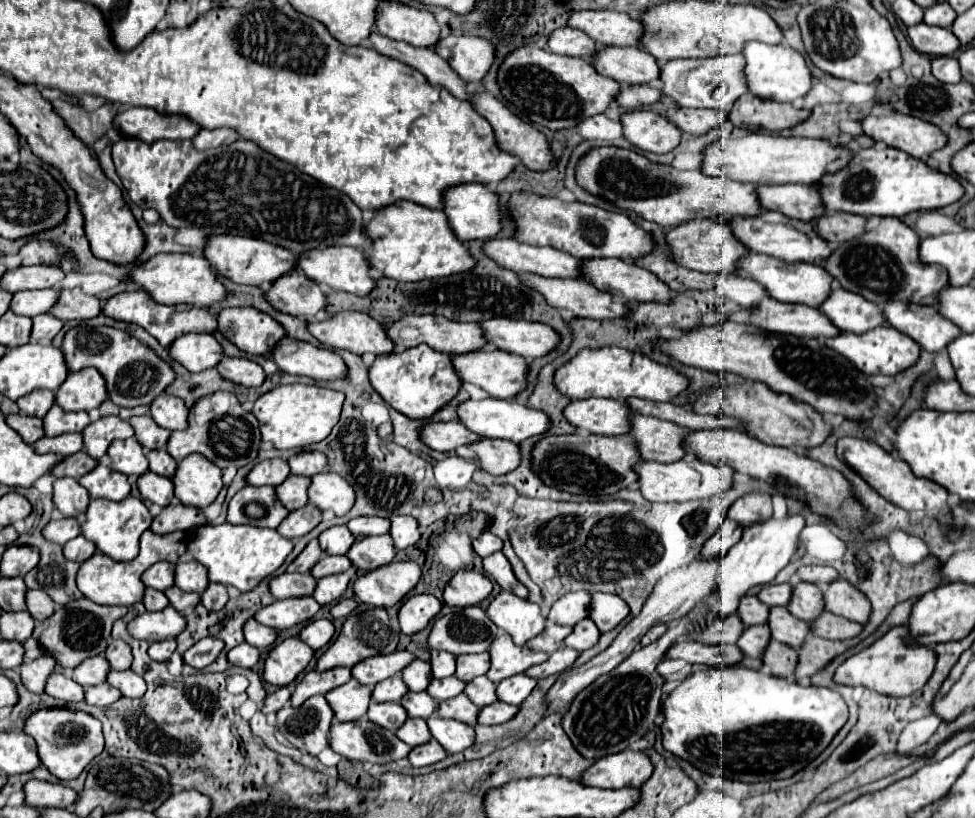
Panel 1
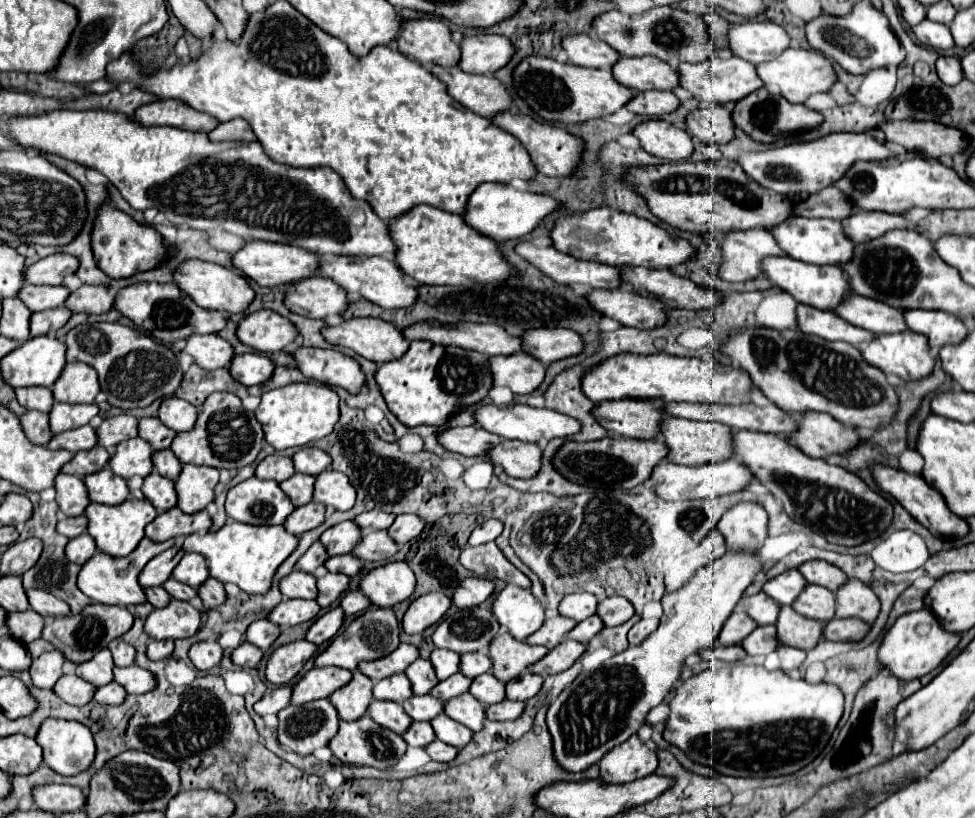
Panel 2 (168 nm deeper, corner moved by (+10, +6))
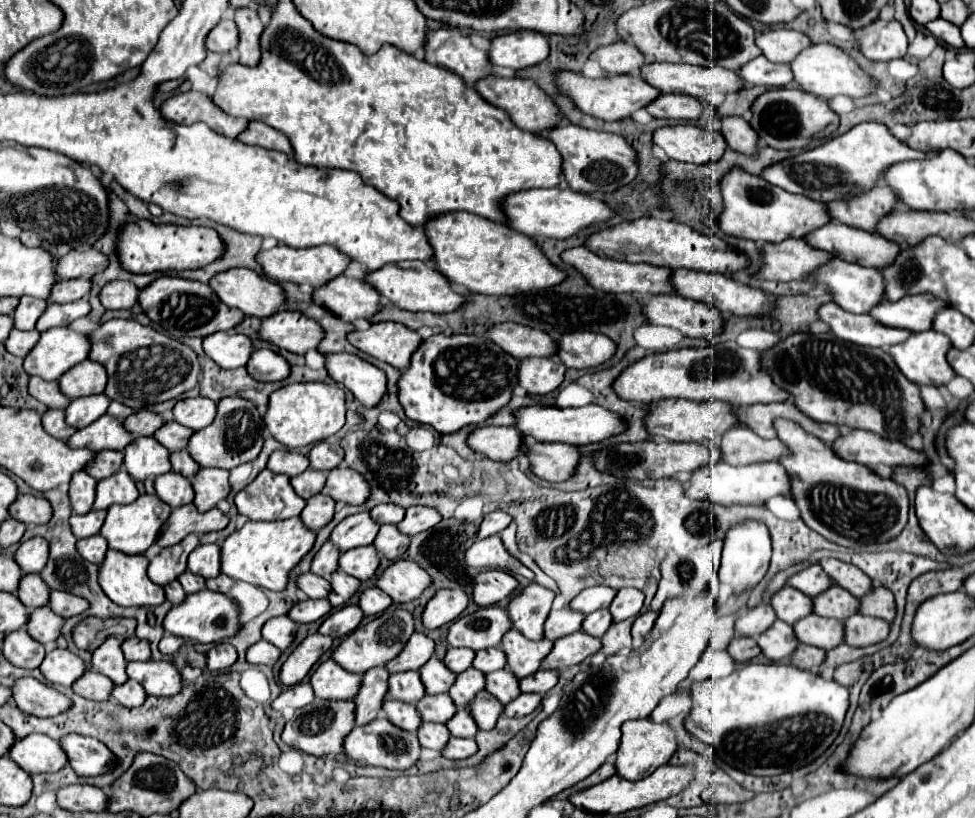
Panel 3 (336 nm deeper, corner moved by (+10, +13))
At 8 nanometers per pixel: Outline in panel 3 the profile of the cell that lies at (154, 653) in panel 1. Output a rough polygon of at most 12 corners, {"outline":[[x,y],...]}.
{"outline":[[163,635],[159,641],[161,653],[177,653],[183,645],[181,637]]}

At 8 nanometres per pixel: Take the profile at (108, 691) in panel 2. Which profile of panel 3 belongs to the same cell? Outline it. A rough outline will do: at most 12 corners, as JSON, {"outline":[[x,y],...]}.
{"outline":[[127,679],[113,687],[111,697],[125,707],[145,701],[147,693]]}

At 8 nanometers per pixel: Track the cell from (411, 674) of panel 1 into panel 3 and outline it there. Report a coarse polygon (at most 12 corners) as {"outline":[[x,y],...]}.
{"outline":[[431,657],[419,669],[429,695],[447,693],[455,673]]}

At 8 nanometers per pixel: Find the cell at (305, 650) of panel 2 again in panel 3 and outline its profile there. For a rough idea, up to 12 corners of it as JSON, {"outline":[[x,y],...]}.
{"outline":[[307,635],[279,671],[283,685],[299,683],[333,645]]}

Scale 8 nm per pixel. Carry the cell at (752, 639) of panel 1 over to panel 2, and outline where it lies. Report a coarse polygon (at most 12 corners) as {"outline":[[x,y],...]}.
{"outline":[[757,626],[741,646],[751,656],[779,648],[775,626]]}

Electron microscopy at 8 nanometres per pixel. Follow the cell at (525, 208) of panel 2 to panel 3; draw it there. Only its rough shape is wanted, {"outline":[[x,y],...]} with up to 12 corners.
{"outline":[[527,189],[503,199],[505,225],[567,239],[613,211],[571,189]]}

